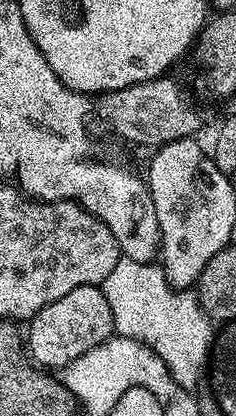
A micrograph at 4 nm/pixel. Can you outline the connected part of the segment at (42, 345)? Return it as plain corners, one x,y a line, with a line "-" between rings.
85,285
84,287
76,287
76,291
68,291
68,295
56,299
56,303
48,303
48,307
44,307
36,316
30,318
28,328
30,328
28,353
33,364
46,371
61,371
65,369
68,363
72,363
77,357
84,355
84,351
102,345
111,337
114,333
112,307
108,307
108,299
104,299
99,286

